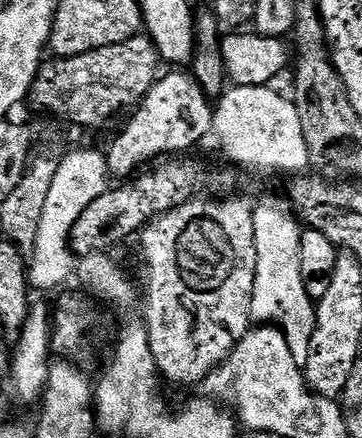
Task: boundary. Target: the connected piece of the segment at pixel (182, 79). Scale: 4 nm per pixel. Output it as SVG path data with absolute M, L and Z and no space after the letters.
M170 71L167 77L166 74L159 76L142 104L133 110L131 117L134 118L131 119L130 126L111 143L110 149L105 150L110 177L133 178L143 167L154 163L149 161L154 161L157 157L182 155L185 154L182 153L185 149L200 143L202 145L210 136L214 110L211 98L207 97L189 72Z

